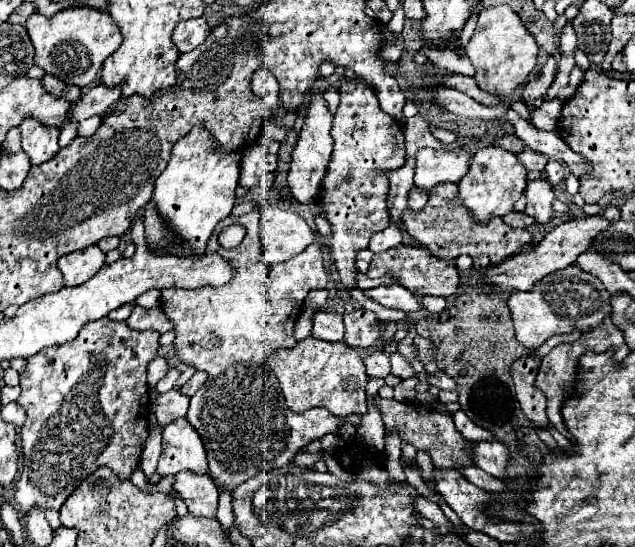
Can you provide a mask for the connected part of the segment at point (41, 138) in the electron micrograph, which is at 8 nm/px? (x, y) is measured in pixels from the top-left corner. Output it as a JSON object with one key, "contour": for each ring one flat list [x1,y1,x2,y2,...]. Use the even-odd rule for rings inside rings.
{"contour":[[26,117,22,119,18,129,22,133,22,151,30,157,32,165,40,165,46,159,52,159,52,155,56,155,56,151,60,149,58,127,48,127,42,125,38,119]]}

